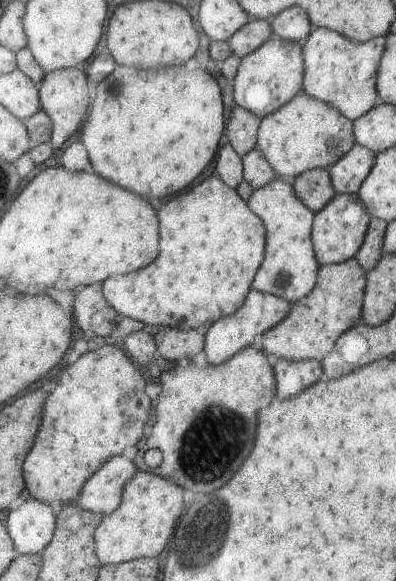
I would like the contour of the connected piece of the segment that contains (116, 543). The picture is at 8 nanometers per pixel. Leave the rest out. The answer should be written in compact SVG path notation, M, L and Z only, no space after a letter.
M139 470L125 486L121 508L105 515L97 528L97 553L101 563L117 565L142 557L160 556L173 540L181 516L189 506L184 503L184 489L173 478Z

